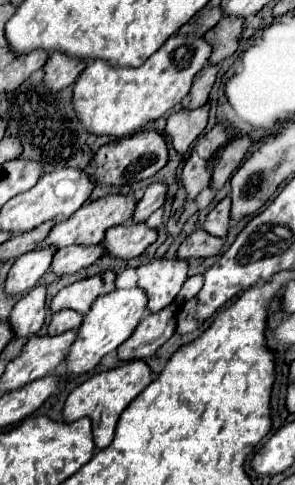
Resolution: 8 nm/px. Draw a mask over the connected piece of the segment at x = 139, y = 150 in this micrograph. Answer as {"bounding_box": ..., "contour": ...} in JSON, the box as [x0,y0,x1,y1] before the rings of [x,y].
{"bounding_box":[92,129,168,185],"contour":[[[144,129],[132,135],[132,139],[118,139],[98,149],[92,161],[92,177],[100,185],[128,185],[130,181],[142,181],[160,171],[168,161],[168,147],[164,137],[154,129]]]}

